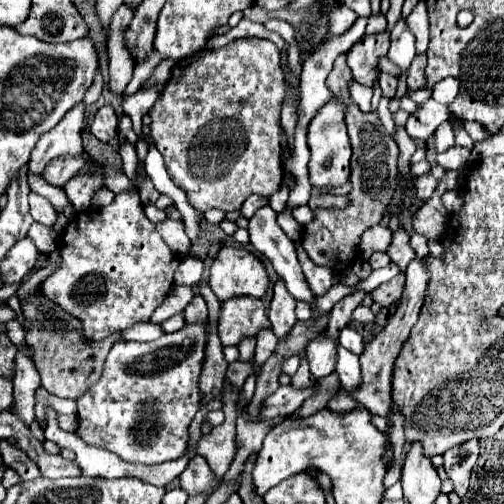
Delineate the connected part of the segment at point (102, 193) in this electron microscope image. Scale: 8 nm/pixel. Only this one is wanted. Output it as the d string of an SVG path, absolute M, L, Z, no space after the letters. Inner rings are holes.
M106 188L99 189L99 191L95 194L95 197L92 199L92 204L99 207L105 207L111 204L114 198L115 194L113 192Z

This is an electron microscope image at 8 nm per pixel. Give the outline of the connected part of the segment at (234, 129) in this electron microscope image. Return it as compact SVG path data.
M243 37L243 39L235 39L233 43L225 45L223 49L201 49L191 57L185 57L181 61L175 63L173 71L171 71L171 79L167 81L167 85L163 87L161 97L155 101L155 105L149 109L149 117L151 117L151 139L157 145L157 149L161 151L161 155L165 157L165 165L167 171L171 173L173 181L187 193L187 199L191 201L191 205L199 211L205 213L207 209L223 209L223 211L235 211L243 205L243 201L251 195L251 193L259 193L259 195L273 195L279 187L281 187L281 179L283 179L283 169L281 169L281 147L279 147L279 115L281 115L281 99L283 99L283 71L281 71L281 63L279 63L279 49L269 41L269 39L261 39L261 37Z

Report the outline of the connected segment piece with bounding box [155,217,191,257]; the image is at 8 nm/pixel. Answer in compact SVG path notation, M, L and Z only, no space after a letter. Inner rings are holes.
M163 219L159 223L155 223L157 233L167 241L167 245L171 245L171 249L179 255L179 257L187 257L187 251L191 247L191 241L183 229L183 223L177 219Z

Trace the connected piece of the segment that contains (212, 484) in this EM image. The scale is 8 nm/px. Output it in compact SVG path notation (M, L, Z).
M195 455L195 459L179 475L179 481L181 481L181 489L189 497L195 497L195 495L211 495L211 493L215 493L219 489L217 477L213 475L209 463L201 455Z

